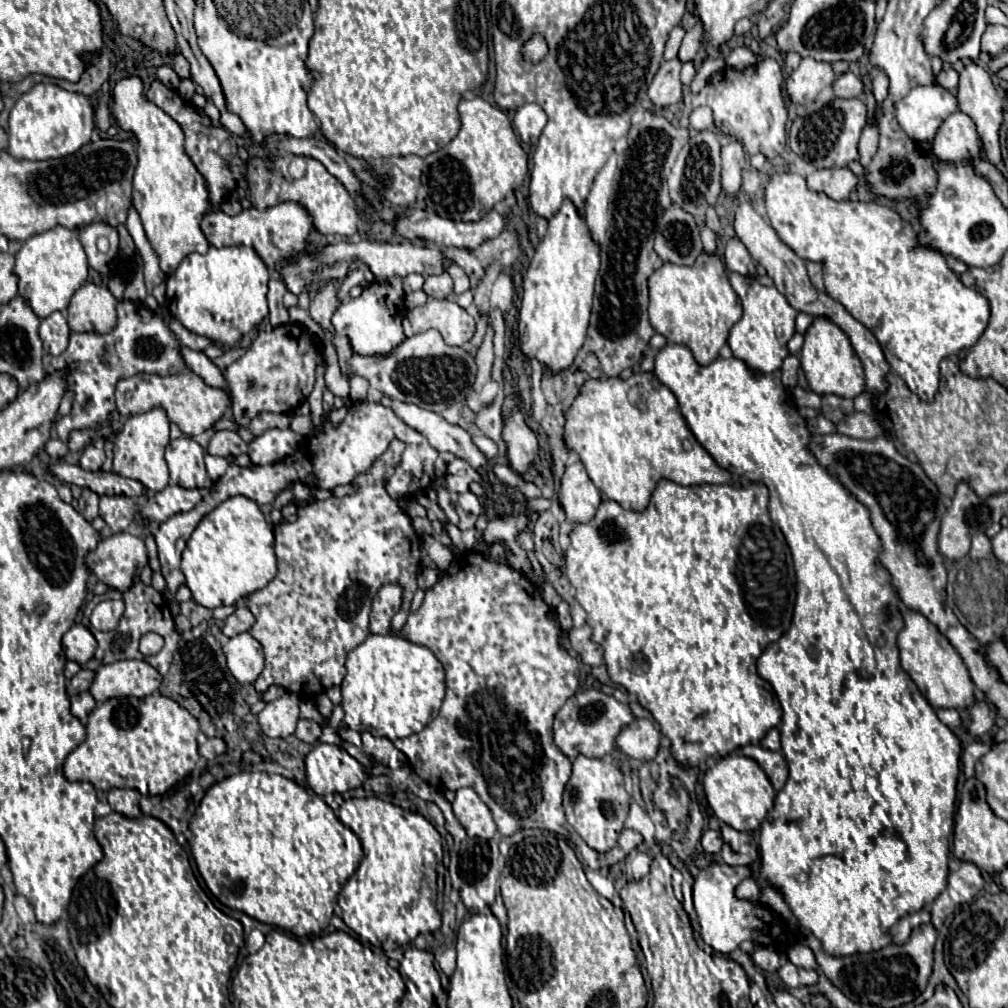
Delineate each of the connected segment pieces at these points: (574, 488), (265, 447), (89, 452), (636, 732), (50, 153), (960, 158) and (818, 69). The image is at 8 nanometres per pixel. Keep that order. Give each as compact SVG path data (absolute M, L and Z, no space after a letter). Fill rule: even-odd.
M571 451L560 480L560 506L570 522L590 522L602 502L600 490L588 478L576 452Z
M290 428L286 430L266 430L264 434L256 436L250 444L248 444L248 456L252 460L252 464L264 466L270 462L280 462L286 456L294 454L298 450L302 436L292 432Z
M88 444L82 452L82 458L80 458L80 466L84 470L100 470L102 462L106 460L106 454L102 448L94 446L94 444Z
M636 718L630 726L626 726L616 738L618 750L634 760L652 760L658 752L662 732L660 728L646 718Z
M36 84L14 104L8 124L10 156L16 160L50 160L68 156L90 142L94 130L94 108L82 94L62 90L54 84Z
M964 112L950 114L940 130L936 132L936 138L932 140L932 152L940 160L950 162L972 162L980 158L982 142L976 132L974 120Z
M802 58L800 66L786 80L788 94L796 104L808 104L818 96L818 92L834 82L834 72L828 62L814 58Z

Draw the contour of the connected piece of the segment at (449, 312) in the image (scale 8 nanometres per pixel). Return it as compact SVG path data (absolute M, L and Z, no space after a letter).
M430 300L424 306L408 310L404 316L404 334L414 336L436 328L450 346L466 344L476 330L476 320L454 300Z

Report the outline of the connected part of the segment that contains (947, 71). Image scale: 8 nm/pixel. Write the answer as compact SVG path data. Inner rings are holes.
M944 68L938 76L936 76L936 82L940 82L940 86L948 88L948 90L954 90L958 86L958 72L954 68Z

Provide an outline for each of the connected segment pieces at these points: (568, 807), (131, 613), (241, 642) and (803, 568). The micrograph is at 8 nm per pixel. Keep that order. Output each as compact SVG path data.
M578 756L572 766L572 776L564 790L564 812L570 826L582 836L582 840L596 852L608 852L616 846L616 840L624 828L626 802L630 808L630 794L626 796L624 776L616 764L608 764L600 758Z
M136 582L130 590L122 592L122 598L126 602L126 610L124 610L124 614L120 618L118 630L110 630L110 632L94 630L94 636L98 640L96 658L102 664L112 664L112 662L118 662L118 660L128 660L128 658L142 660L142 654L138 650L140 636L144 636L146 632L156 632L156 634L160 634L166 640L166 644L156 656L148 656L148 660L150 660L152 666L156 666L156 670L160 670L160 674L166 674L170 664L172 664L172 654L174 654L174 650L176 650L176 646L180 642L180 634L178 634L178 630L174 626L174 618L170 614L168 600L158 590L154 590L152 586L146 586L142 582Z
M250 632L228 638L224 642L224 654L232 676L240 684L252 684L264 670L262 644Z
M666 344L656 354L654 374L658 380L670 388L680 402L682 414L694 432L696 440L710 452L710 456L716 460L718 466L728 470L736 478L746 478L752 482L762 482L770 490L770 518L773 524L778 524L784 532L784 538L790 546L794 570L796 570L796 604L794 604L794 616L790 628L772 644L766 646L762 656L758 658L758 674L768 680L780 700L782 706L782 722L780 722L780 740L782 740L782 754L788 762L788 782L786 786L776 794L774 808L768 812L760 826L760 872L764 880L784 894L784 900L788 902L792 914L796 916L798 924L806 930L810 930L824 946L824 950L832 956L852 956L860 952L872 952L880 950L890 944L888 930L904 916L914 914L922 910L922 906L932 904L938 894L944 890L948 882L948 852L950 852L950 834L954 828L954 802L956 802L956 778L960 770L960 740L952 734L948 726L944 726L936 710L928 704L928 700L920 694L918 686L912 682L912 678L902 670L898 648L896 648L896 636L904 628L904 620L900 614L900 598L896 588L892 586L888 570L878 562L882 544L880 536L876 534L868 508L858 502L844 484L832 476L824 466L818 464L818 460L812 456L808 444L810 444L810 432L806 428L806 420L794 412L788 406L786 390L780 382L780 370L770 374L754 374L746 362L738 358L716 358L708 366L700 366L690 350L680 344Z

